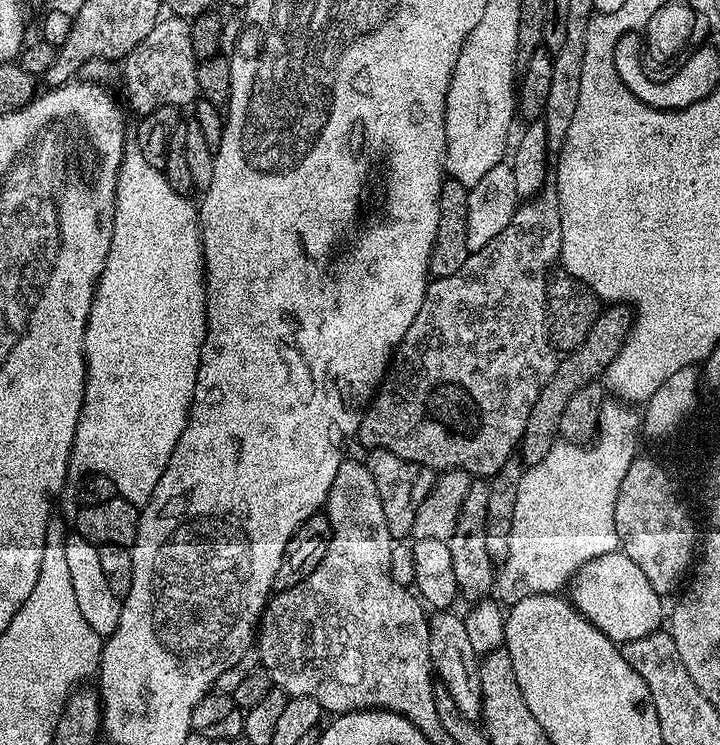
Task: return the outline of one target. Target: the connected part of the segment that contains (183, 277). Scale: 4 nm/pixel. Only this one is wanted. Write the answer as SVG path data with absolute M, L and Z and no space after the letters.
M134 142L125 143L124 157L116 179L116 201L114 202L114 232L110 238L110 254L106 254L106 264L102 266L100 277L96 280L96 293L90 306L90 314L86 322L84 335L84 357L86 358L86 390L82 402L82 414L78 418L78 428L72 439L73 469L81 468L84 474L99 474L114 482L117 493L131 504L143 506L147 504L150 494L154 494L154 486L158 486L158 478L166 470L170 462L170 454L174 454L174 446L178 446L178 438L182 438L182 430L188 424L188 411L194 398L194 386L198 378L200 351L208 333L206 322L206 294L204 293L204 247L200 241L200 218L195 203L188 201L183 192L170 186L167 176L161 169L150 166L146 158L138 150Z

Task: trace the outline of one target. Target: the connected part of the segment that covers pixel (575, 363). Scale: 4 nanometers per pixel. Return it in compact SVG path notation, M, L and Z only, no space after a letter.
M609 303L597 316L594 326L586 334L586 338L574 351L559 357L554 374L546 386L542 386L542 394L538 394L538 402L530 409L530 418L526 418L526 430L518 445L518 456L525 465L531 466L542 462L560 436L562 414L570 398L582 390L582 386L597 383L607 373L609 366L620 352L624 340L628 336L629 327L634 319L634 312L627 304Z

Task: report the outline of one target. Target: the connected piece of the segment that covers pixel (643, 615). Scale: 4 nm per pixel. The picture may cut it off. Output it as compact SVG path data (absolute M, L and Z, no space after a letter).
M619 550L582 565L570 581L570 599L593 626L618 646L634 642L634 638L646 638L651 632L661 631L663 625L665 601L650 586L646 574Z

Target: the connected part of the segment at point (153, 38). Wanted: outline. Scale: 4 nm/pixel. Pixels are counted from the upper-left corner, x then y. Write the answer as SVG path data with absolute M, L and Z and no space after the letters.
M165 15L123 61L124 92L128 95L129 104L127 107L132 107L137 117L150 114L162 106L180 108L192 99L197 99L198 59L190 42L190 32L191 23L185 17Z

